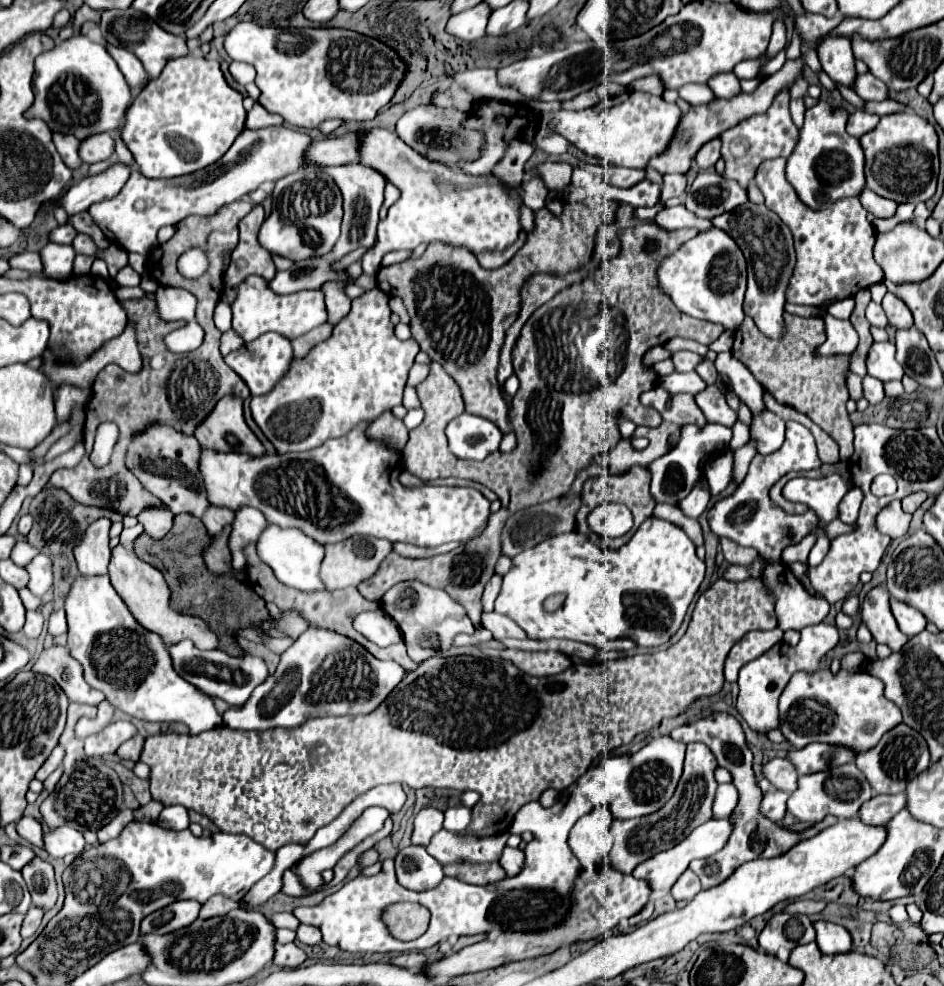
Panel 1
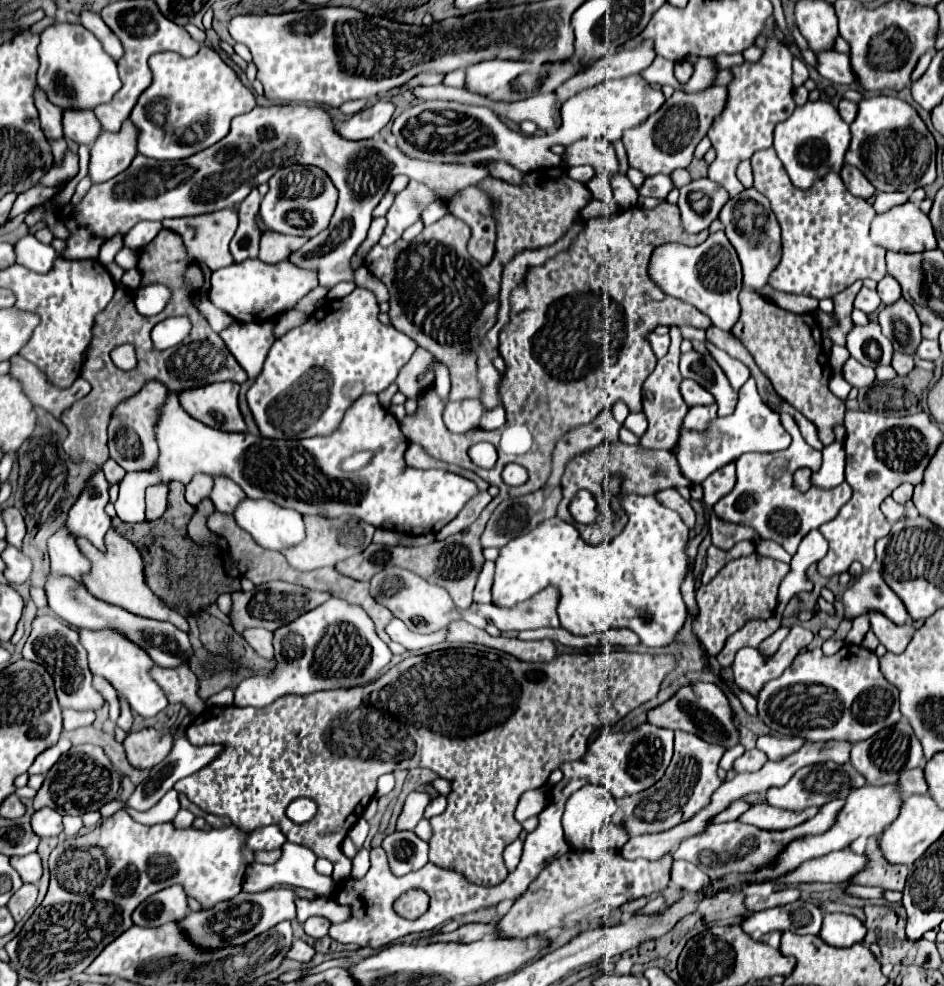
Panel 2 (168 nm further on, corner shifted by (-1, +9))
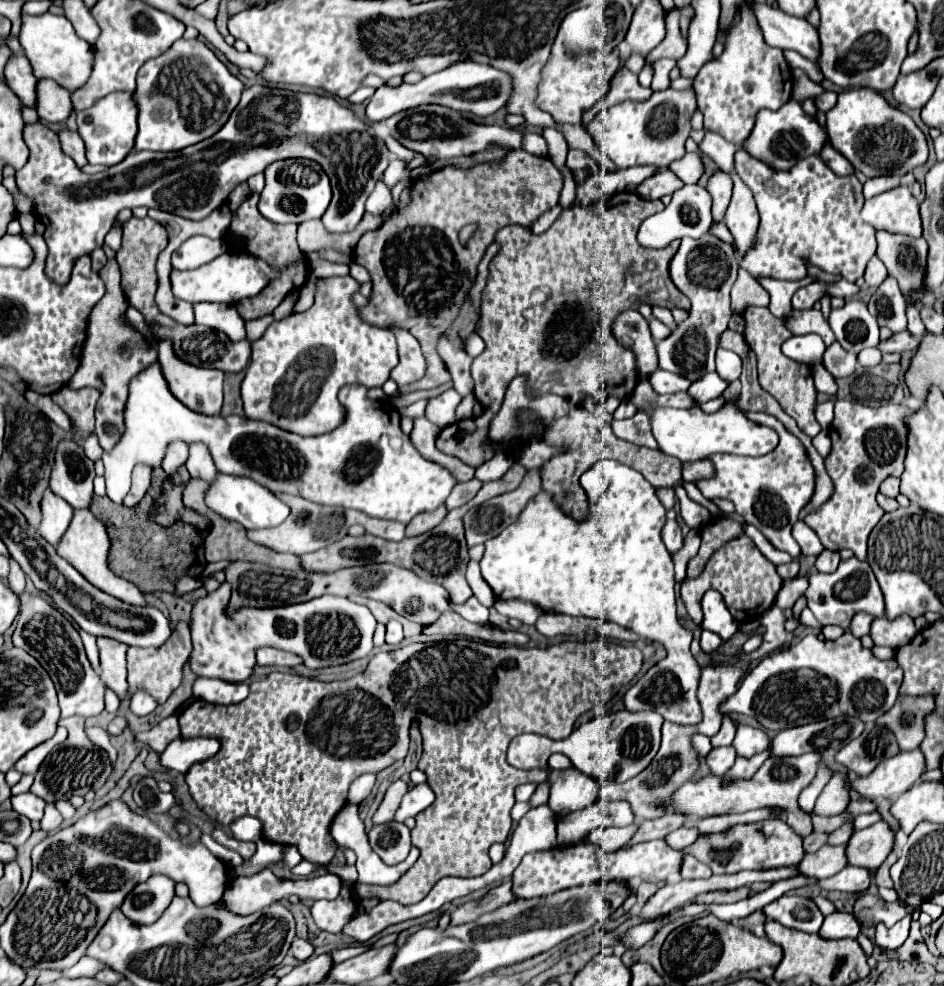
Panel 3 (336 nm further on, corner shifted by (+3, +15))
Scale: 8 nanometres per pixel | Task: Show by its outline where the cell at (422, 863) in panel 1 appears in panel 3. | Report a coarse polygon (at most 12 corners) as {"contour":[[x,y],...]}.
{"contour":[[400,822],[372,826],[368,840],[386,864],[402,862],[410,830]]}

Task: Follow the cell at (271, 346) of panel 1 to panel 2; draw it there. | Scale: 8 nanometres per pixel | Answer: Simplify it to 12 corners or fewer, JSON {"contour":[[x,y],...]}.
{"contour":[[234,322],[226,348],[256,380],[276,342],[274,322]]}

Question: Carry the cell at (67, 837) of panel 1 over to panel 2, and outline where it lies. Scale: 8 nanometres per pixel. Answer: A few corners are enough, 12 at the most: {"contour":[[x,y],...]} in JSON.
{"contour":[[52,808],[32,816],[32,828],[40,838],[60,836],[62,814]]}

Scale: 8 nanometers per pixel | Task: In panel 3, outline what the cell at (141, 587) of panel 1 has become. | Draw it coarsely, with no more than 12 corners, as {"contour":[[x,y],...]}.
{"contour":[[74,510],[56,552],[92,586],[134,606],[142,592],[106,564],[110,540],[90,510]]}

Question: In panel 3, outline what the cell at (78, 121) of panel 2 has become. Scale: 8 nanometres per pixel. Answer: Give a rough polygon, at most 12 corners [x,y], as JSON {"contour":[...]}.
{"contour":[[54,80],[36,84],[36,112],[62,124],[72,112],[70,92]]}

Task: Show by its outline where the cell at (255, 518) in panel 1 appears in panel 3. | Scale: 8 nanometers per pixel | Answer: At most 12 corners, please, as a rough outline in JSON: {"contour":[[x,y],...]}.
{"contour":[[200,442],[188,446],[186,468],[190,476],[212,482],[216,466]]}

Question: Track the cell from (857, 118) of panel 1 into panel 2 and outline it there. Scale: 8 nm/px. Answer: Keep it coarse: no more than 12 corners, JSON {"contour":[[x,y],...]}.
{"contour":[[842,100],[840,110],[842,120],[852,124],[858,114],[858,104]]}

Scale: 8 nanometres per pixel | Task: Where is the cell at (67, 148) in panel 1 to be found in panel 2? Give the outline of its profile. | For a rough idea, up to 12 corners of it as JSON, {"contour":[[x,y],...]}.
{"contour":[[36,90],[36,108],[48,140],[64,138],[62,110]]}

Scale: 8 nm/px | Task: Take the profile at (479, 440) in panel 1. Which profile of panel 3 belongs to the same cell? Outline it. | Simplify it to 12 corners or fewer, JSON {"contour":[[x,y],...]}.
{"contour":[[454,388],[430,398],[426,418],[440,428],[454,424],[462,396]]}

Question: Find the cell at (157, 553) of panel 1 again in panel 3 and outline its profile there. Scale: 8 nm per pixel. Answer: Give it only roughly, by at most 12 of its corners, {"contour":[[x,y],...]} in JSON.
{"contour":[[166,472],[134,508],[94,496],[108,568],[142,592],[174,592],[196,562],[194,526],[148,520]]}

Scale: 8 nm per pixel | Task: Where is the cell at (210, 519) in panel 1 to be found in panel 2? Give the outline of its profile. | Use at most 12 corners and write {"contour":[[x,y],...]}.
{"contour":[[198,474],[186,484],[186,500],[198,506],[210,498],[214,480]]}

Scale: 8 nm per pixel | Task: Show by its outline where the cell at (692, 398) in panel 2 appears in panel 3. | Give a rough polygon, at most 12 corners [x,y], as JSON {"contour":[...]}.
{"contour":[[654,370],[648,382],[656,394],[688,390],[690,380]]}

